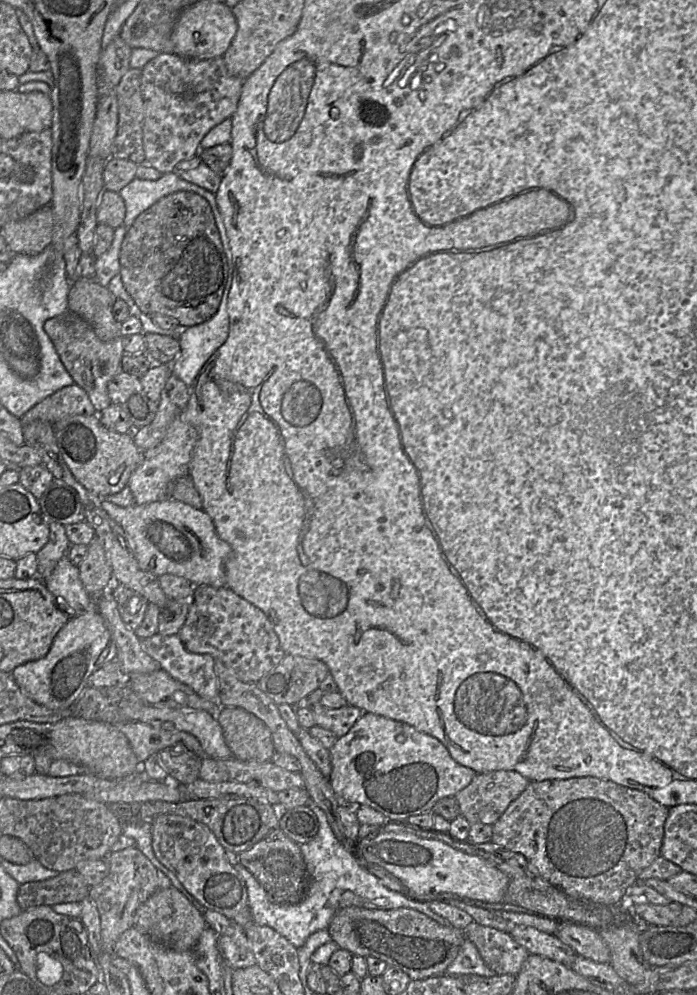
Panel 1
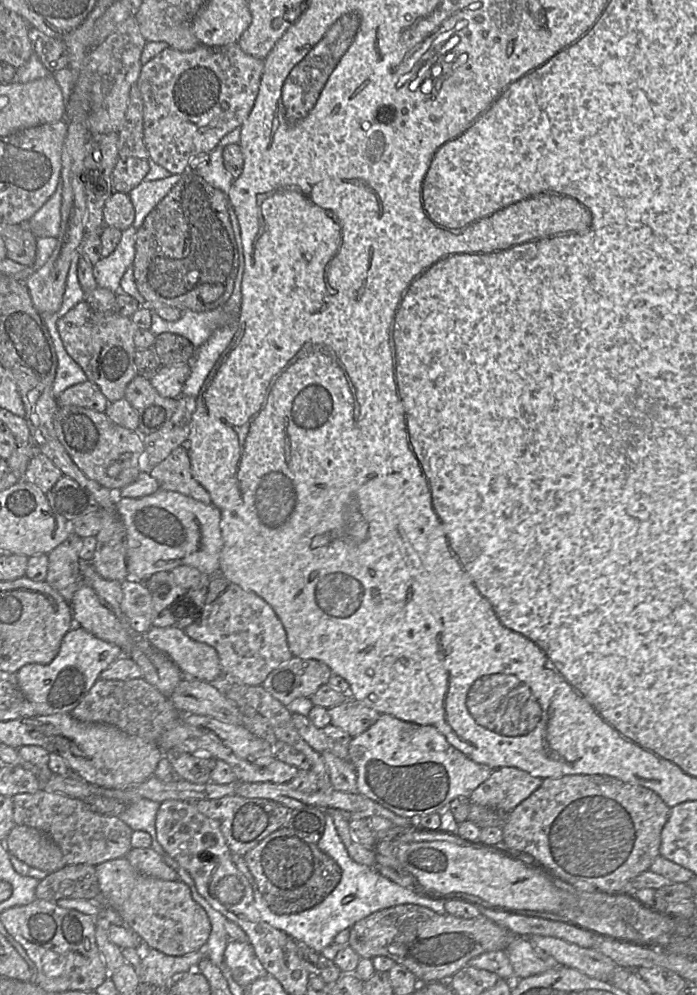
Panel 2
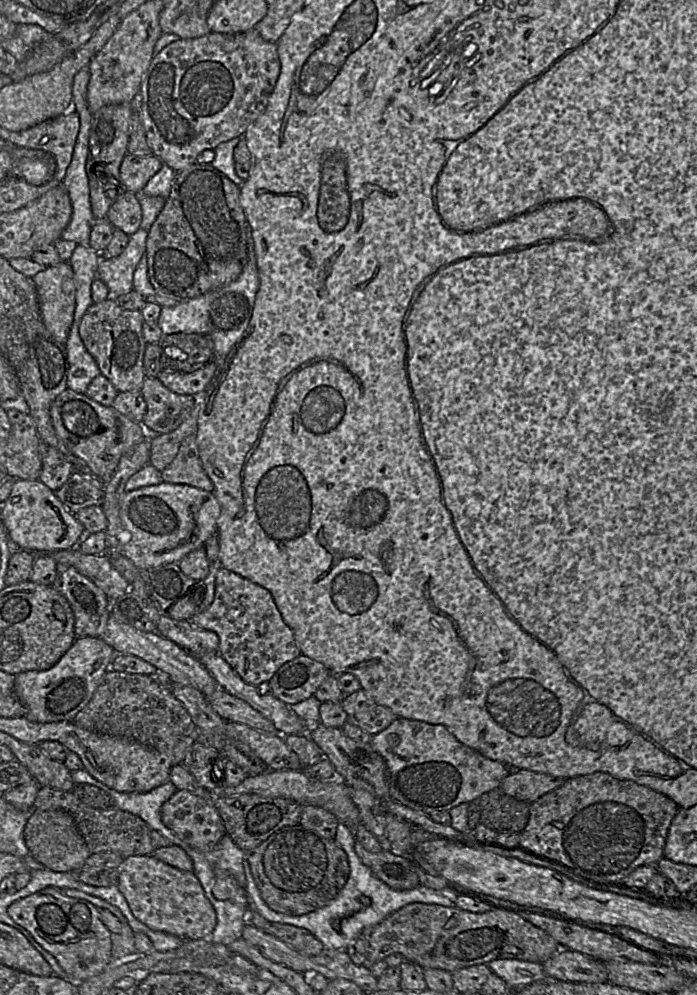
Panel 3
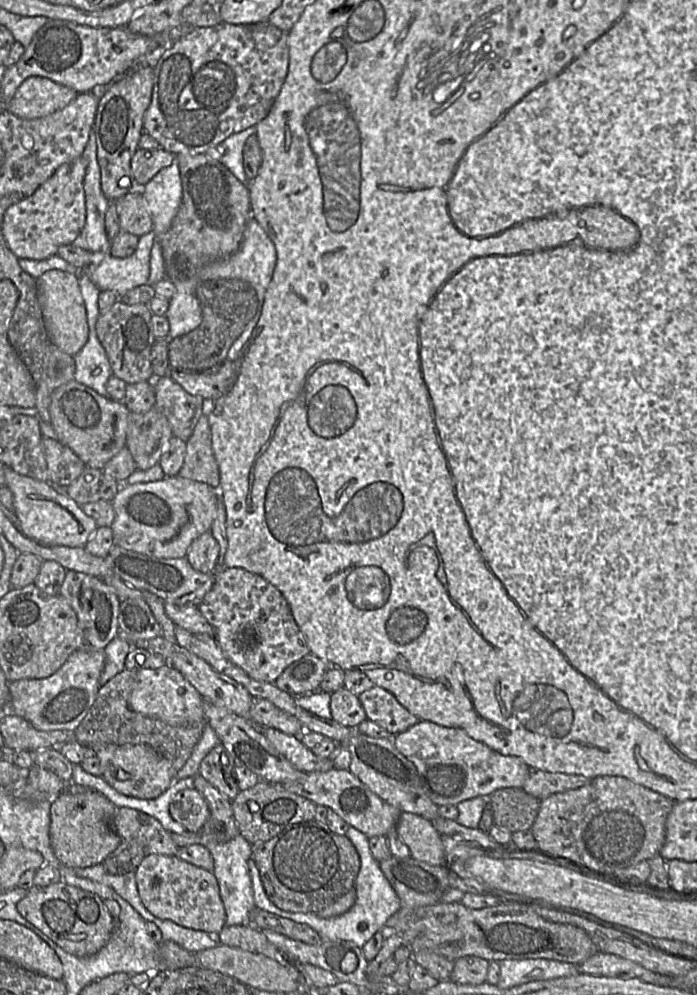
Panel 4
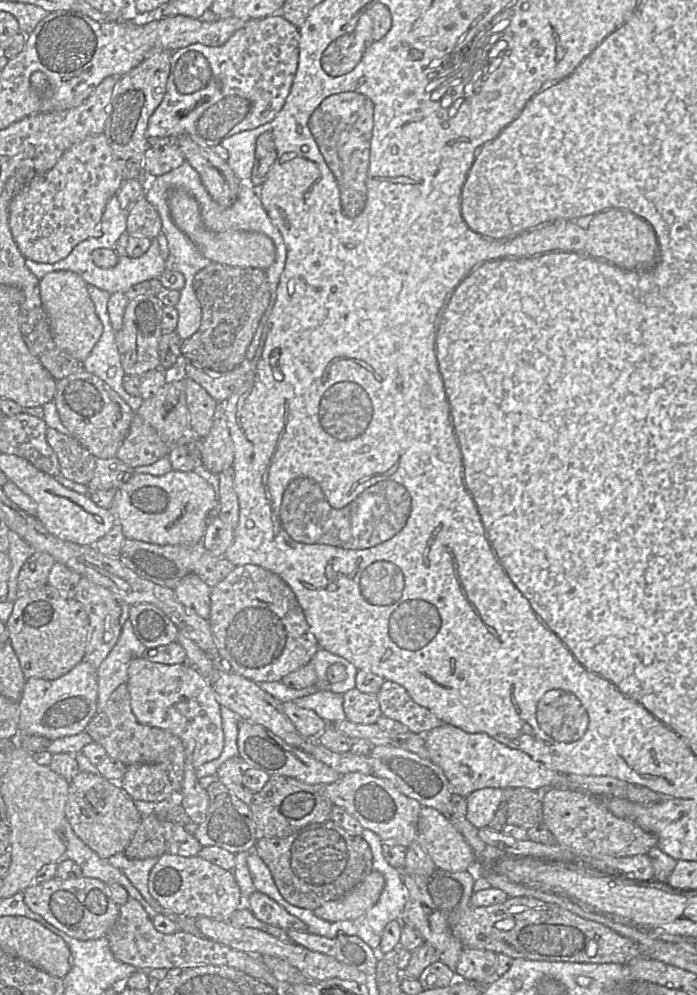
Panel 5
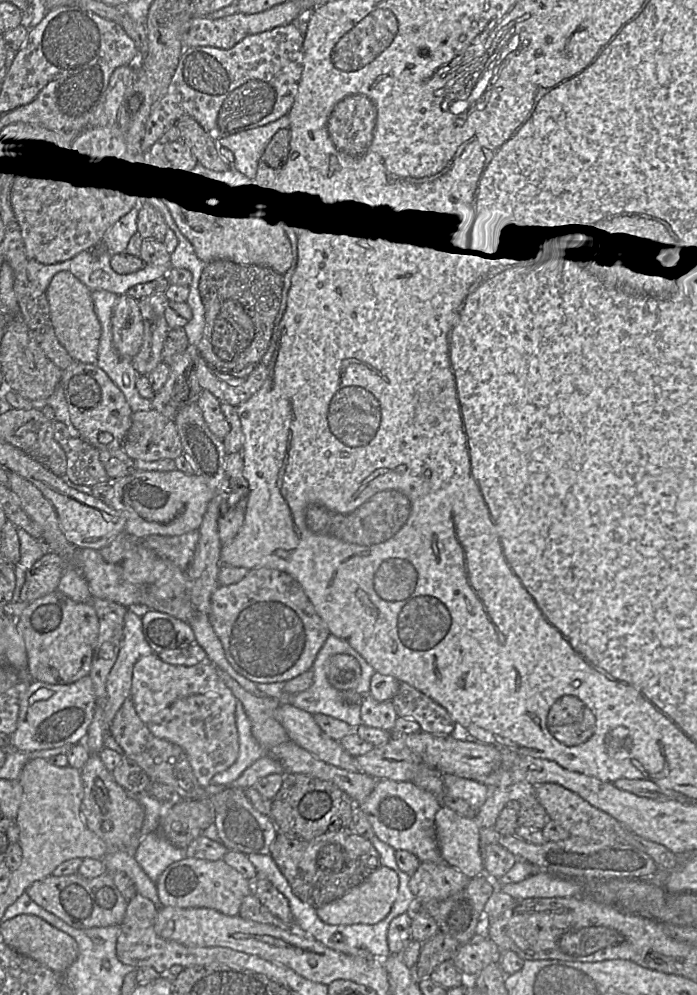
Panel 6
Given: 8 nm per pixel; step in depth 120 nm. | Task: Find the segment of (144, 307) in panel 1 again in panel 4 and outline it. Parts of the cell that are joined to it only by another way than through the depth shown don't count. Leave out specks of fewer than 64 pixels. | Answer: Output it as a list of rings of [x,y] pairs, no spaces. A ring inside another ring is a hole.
[[[206,153],[176,156],[182,183],[182,201],[170,229],[156,239],[161,244],[166,278],[174,281],[188,279],[202,267],[235,253],[241,246],[247,222],[251,217],[250,194],[248,185],[240,182],[220,161]]]

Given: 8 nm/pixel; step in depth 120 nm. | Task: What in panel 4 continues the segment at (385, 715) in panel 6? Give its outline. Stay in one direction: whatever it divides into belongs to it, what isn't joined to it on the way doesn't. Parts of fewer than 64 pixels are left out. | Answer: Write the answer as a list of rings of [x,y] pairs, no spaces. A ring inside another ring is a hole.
[[[346,688],[331,694],[330,710],[332,719],[342,726],[358,727],[367,716],[358,696]]]

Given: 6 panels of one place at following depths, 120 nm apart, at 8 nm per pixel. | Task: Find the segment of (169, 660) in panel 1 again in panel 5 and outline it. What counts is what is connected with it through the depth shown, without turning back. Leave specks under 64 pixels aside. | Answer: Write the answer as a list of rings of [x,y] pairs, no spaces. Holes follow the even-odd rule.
[[[194,573],[183,577],[174,588],[180,603],[209,620],[211,588]]]

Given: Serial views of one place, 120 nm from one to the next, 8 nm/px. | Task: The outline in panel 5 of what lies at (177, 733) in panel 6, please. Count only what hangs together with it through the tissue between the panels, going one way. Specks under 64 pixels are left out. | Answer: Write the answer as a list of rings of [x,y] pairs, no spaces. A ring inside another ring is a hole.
[[[140,657],[129,665],[127,687],[131,710],[141,724],[171,732],[183,742],[186,759],[184,779],[179,791],[180,804],[190,822],[196,825],[203,823],[209,807],[205,788],[216,779],[199,779],[196,770],[217,759],[224,747],[221,705],[212,686],[190,664],[166,665]]]

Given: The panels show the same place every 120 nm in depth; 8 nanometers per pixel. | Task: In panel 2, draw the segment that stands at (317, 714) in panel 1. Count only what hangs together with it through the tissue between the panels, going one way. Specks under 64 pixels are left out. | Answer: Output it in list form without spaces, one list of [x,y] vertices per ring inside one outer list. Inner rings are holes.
[[[352,697],[327,710],[331,717],[330,724],[344,730],[352,737],[366,731],[381,715]]]

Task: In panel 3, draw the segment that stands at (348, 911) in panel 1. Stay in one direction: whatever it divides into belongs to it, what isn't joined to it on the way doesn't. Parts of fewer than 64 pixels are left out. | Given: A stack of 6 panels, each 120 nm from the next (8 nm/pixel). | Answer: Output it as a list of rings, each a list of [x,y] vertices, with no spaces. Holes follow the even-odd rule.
[[[411,903],[388,915],[372,928],[368,937],[369,950],[362,964],[370,968],[388,955],[399,953],[406,961],[420,968],[439,968],[453,973],[455,970],[486,964],[494,959],[519,959],[543,963],[562,947],[544,930],[525,920],[517,911],[495,907],[484,913],[474,913],[455,906],[438,904]]]

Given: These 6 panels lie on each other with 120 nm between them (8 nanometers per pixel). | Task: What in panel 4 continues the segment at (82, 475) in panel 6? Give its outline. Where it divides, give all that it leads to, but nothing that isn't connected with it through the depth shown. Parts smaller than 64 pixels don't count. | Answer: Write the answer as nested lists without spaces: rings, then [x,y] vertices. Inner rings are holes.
[[[42,437],[49,482],[67,487],[85,469],[83,461],[56,438]]]

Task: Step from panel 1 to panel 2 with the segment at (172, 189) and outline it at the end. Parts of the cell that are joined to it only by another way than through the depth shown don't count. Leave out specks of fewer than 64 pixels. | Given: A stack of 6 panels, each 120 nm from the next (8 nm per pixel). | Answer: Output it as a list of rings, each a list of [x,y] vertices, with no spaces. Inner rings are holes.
[[[171,174],[160,180],[143,180],[128,193],[135,208],[135,219],[132,224],[134,228],[140,228],[146,216],[180,181],[182,176],[182,174]]]

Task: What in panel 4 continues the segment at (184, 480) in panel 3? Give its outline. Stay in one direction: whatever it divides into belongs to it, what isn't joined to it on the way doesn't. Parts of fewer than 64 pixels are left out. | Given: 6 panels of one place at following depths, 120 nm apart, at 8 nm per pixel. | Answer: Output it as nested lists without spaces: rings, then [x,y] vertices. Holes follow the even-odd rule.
[[[206,414],[200,417],[192,435],[186,441],[184,463],[178,476],[205,483],[218,491],[220,474]]]

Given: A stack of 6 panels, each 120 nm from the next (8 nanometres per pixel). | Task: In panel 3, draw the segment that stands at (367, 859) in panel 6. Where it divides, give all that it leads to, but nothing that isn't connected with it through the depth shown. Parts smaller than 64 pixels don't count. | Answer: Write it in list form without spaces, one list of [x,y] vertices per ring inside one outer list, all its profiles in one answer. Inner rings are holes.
[[[299,824],[272,834],[246,852],[246,860],[268,907],[289,916],[301,916],[331,903],[350,874],[348,856],[335,839],[321,837]]]

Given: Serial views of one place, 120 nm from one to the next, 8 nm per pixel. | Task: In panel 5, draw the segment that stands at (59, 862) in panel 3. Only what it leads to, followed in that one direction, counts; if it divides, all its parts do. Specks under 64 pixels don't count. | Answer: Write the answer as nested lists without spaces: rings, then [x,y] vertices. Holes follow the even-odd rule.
[[[79,772],[70,781],[66,821],[80,840],[101,858],[108,859],[124,851],[143,819],[134,802],[119,784],[99,773]]]

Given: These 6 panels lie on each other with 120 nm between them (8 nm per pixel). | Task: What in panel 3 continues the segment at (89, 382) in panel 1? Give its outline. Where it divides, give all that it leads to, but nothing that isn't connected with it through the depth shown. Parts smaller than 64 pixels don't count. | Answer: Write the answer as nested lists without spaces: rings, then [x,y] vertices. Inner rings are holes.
[[[113,297],[93,303],[84,313],[79,336],[86,350],[94,358],[102,376],[105,376],[118,392],[140,391],[146,378],[143,357],[147,346],[142,334],[144,323],[141,310],[122,308]]]

